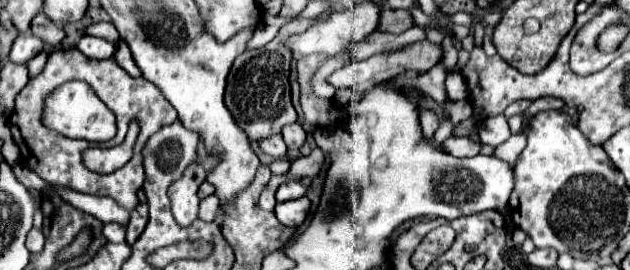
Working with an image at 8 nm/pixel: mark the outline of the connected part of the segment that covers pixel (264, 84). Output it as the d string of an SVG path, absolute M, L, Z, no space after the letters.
M293 20L289 22L275 40L257 50L243 52L231 66L225 88L225 104L235 116L237 124L247 132L249 140L263 140L271 134L279 134L285 124L297 120L297 112L291 104L291 86L289 86L289 68L291 68L291 50L285 44L285 38L293 34L303 34L313 20Z

